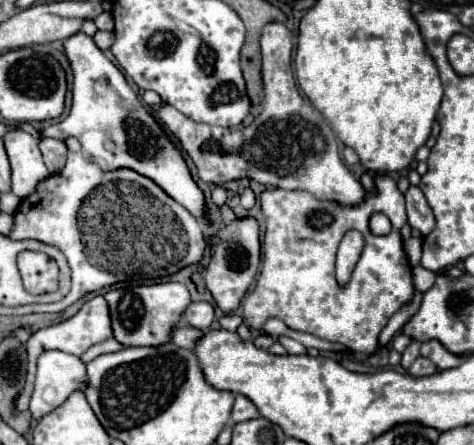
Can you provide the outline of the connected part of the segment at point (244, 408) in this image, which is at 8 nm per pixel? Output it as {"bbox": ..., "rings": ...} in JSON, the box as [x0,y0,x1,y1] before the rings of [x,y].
{"bbox":[231,395,259,423],"rings":[[[235,395],[235,405],[231,411],[231,421],[233,423],[241,423],[241,421],[249,421],[259,417],[257,407],[245,397],[245,395]]]}

